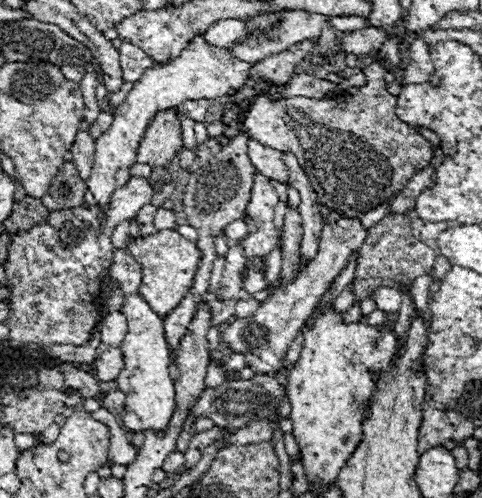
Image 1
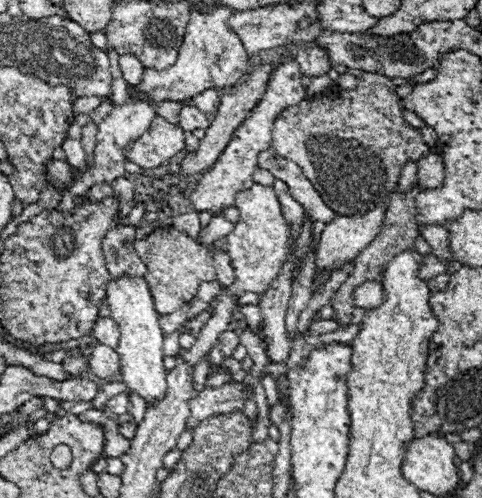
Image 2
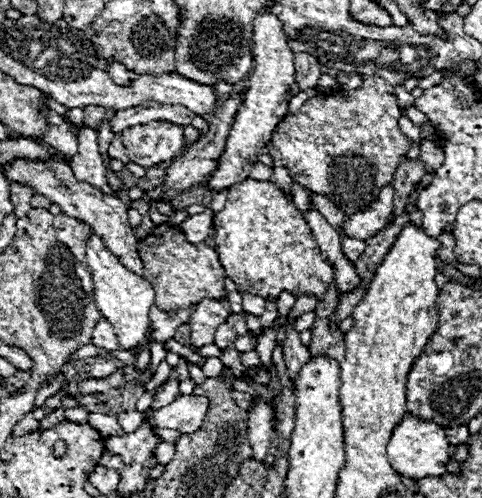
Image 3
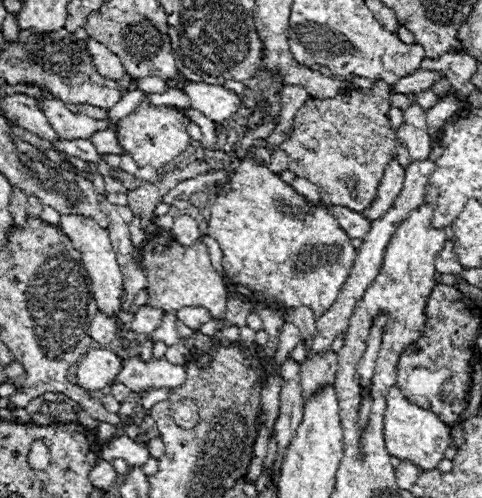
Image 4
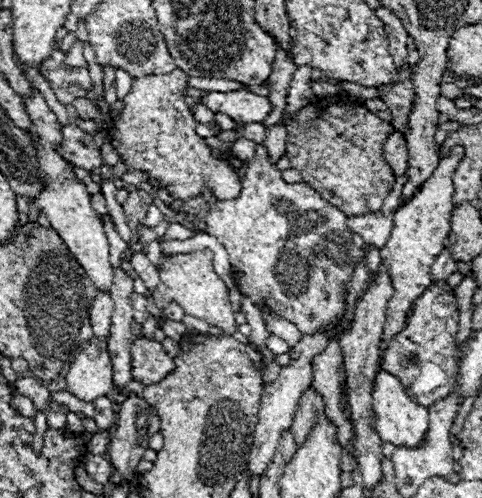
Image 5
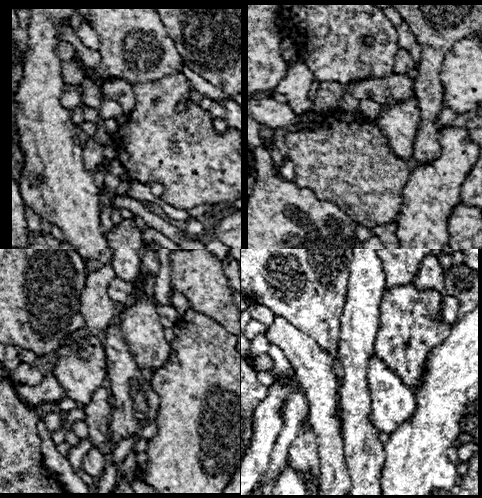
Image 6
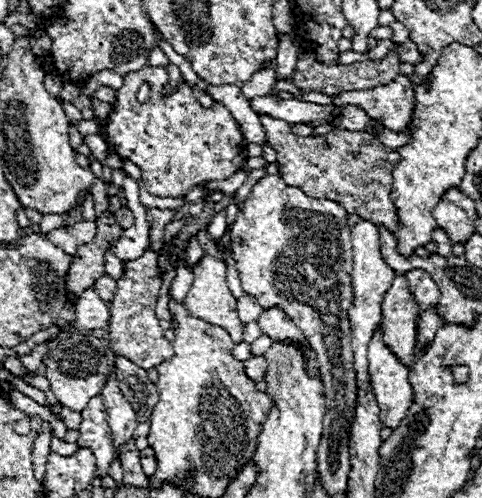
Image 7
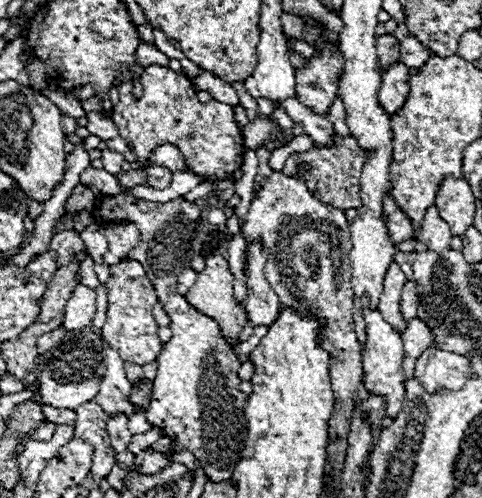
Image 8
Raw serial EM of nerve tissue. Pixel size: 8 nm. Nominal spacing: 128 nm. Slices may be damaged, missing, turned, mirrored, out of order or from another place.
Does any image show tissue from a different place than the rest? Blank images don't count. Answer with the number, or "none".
none

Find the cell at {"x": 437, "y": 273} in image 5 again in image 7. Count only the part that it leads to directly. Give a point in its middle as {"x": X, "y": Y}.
{"x": 421, "y": 285}

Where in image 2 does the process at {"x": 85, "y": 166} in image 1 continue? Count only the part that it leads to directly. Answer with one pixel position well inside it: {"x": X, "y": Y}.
{"x": 75, "y": 155}

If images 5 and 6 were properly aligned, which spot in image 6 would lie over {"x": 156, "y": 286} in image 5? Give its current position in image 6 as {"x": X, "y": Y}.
{"x": 155, "y": 281}

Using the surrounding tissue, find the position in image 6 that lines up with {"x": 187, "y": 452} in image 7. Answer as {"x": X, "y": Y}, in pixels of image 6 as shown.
{"x": 186, "y": 447}

